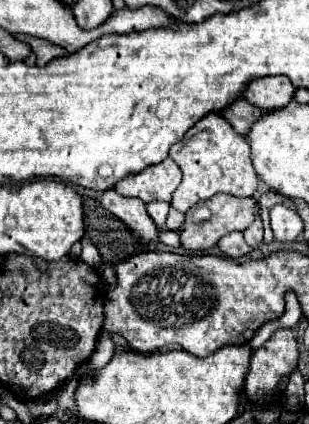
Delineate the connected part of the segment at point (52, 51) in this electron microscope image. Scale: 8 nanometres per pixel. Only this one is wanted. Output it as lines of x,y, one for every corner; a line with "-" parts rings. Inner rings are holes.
16,35
20,41
26,41
30,47
32,47
32,51
36,53
36,63
38,65
46,65
48,61
52,61
52,59
56,59
56,57
64,57
68,51
64,49
64,47
60,47
60,45
54,45
54,43
50,43
50,41
46,41
46,39
38,39
38,37
32,37
32,35

